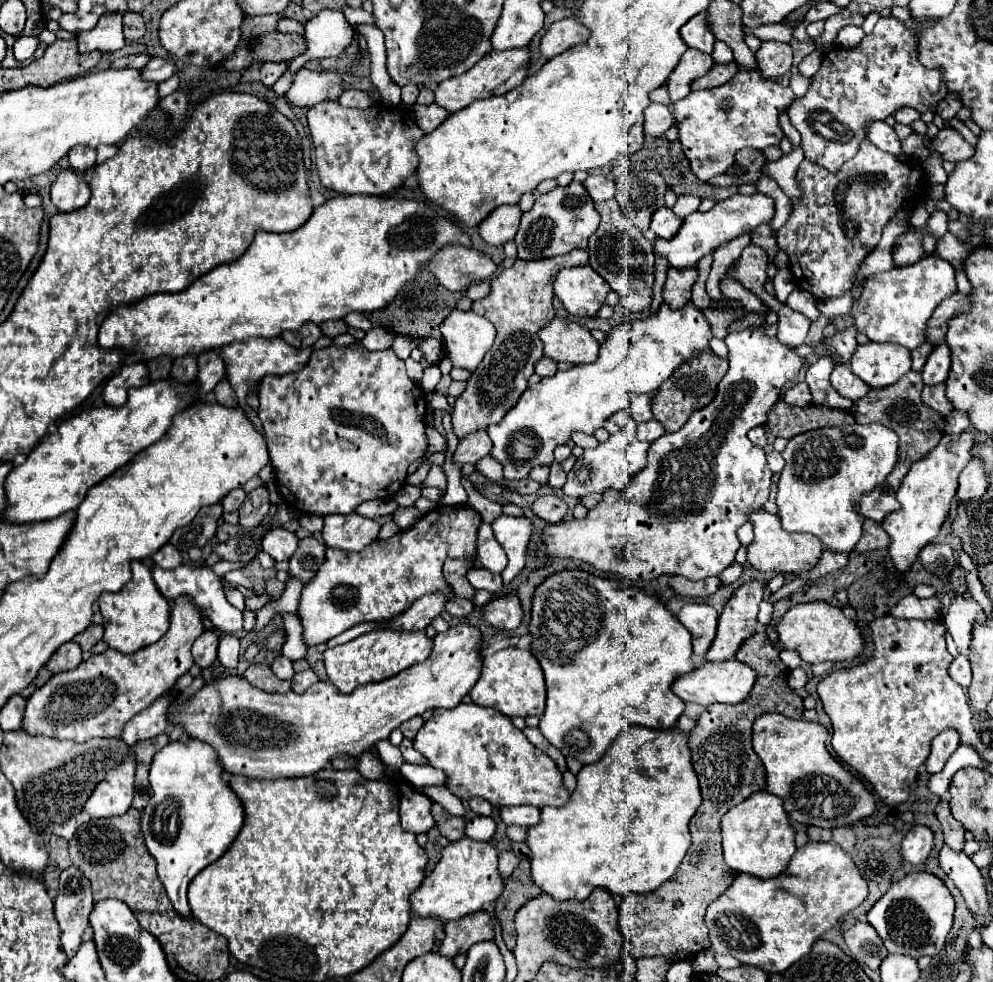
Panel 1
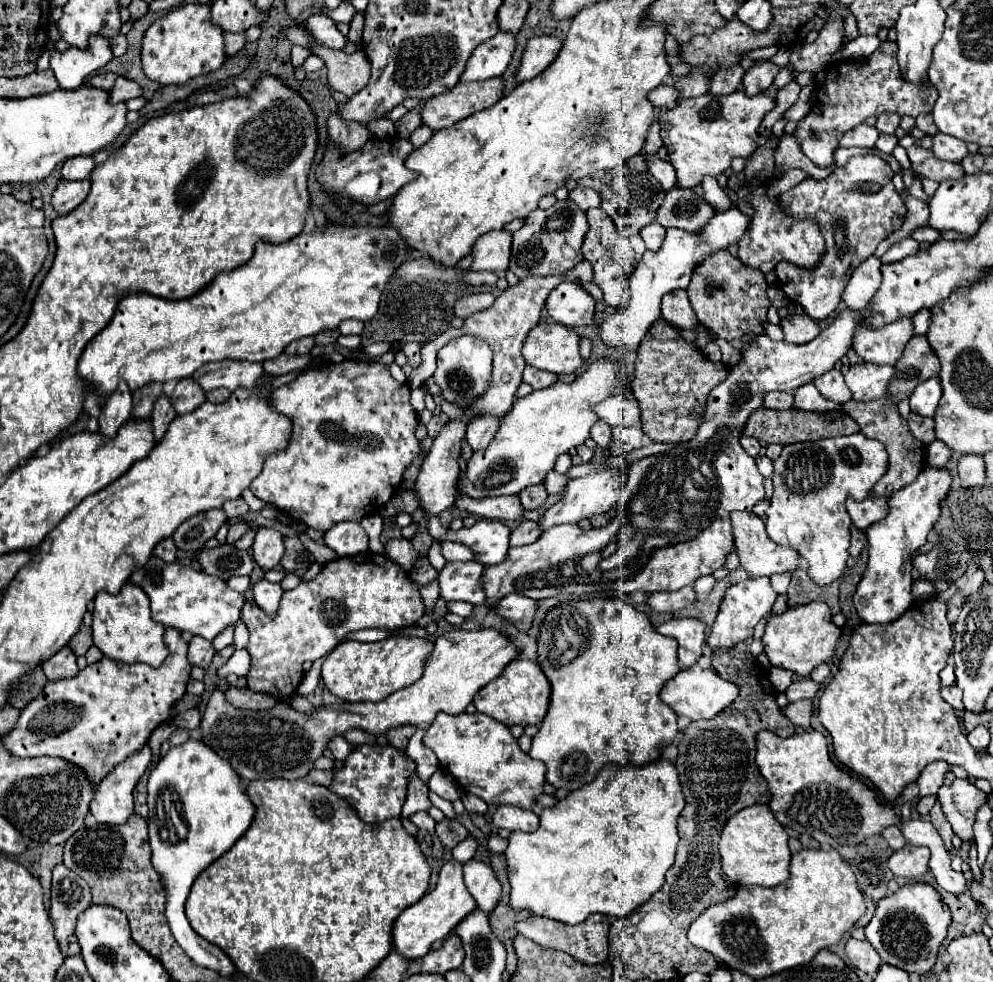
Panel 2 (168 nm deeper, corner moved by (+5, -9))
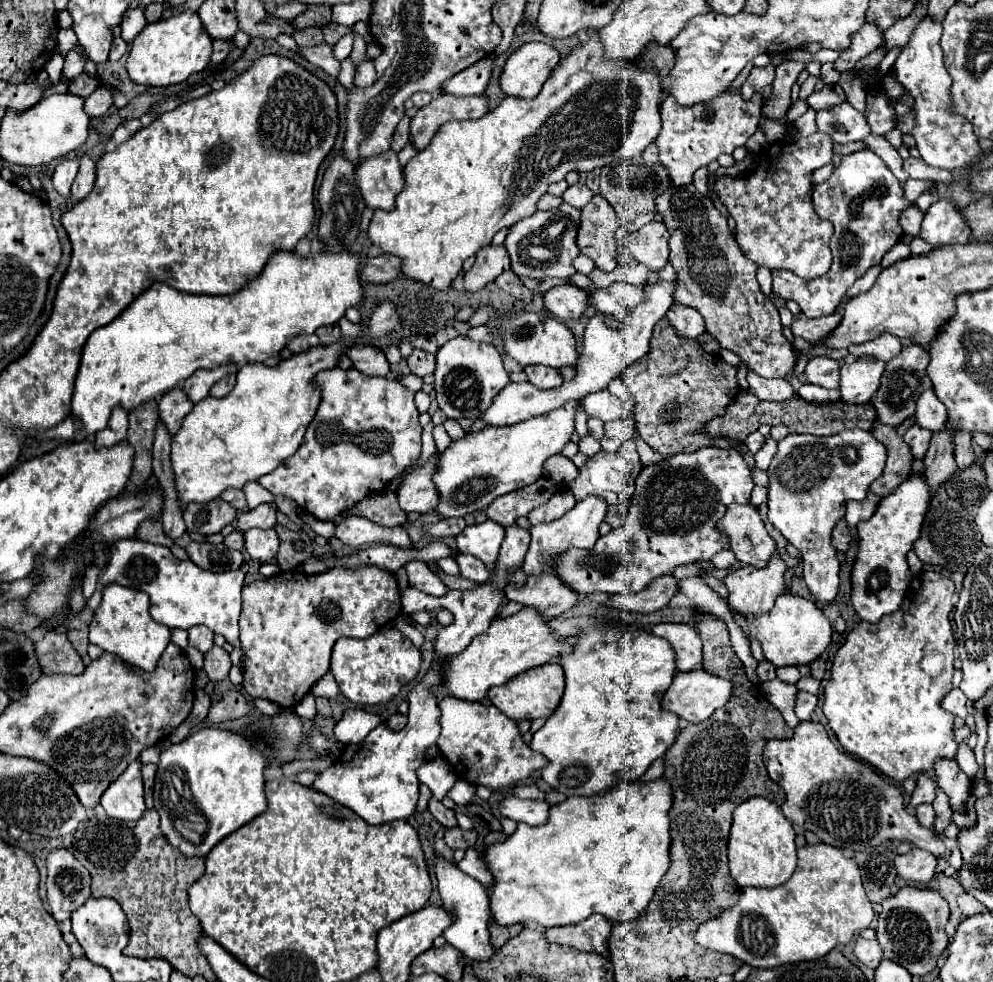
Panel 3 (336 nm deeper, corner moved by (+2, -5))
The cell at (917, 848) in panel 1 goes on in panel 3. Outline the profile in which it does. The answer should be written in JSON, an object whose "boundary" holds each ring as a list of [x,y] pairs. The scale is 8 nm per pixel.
{"boundary":[[[914,847],[910,853],[898,855],[894,865],[896,865],[896,871],[902,879],[916,881],[916,883],[928,883],[934,877],[936,861],[938,859],[930,851]]]}

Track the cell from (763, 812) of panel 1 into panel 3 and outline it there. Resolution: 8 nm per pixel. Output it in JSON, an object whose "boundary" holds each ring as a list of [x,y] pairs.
{"boundary":[[[752,797],[734,811],[734,821],[728,841],[728,867],[732,879],[740,887],[776,887],[788,881],[796,869],[794,827],[784,817],[782,809],[764,799]]]}

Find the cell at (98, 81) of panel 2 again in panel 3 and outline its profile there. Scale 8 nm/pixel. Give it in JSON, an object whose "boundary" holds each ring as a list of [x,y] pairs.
{"boundary":[[[80,73],[76,79],[72,79],[68,83],[68,93],[78,95],[78,97],[88,97],[94,89],[98,89],[98,79],[94,79],[86,73]]]}

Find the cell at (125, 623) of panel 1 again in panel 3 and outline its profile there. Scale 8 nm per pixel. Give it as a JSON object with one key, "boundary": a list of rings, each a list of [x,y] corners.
{"boundary":[[[108,585],[104,587],[104,597],[100,607],[94,613],[94,619],[90,623],[90,643],[98,645],[106,653],[118,655],[124,663],[144,669],[144,671],[154,671],[162,651],[170,643],[170,629],[156,623],[150,613],[148,613],[148,595],[136,589],[128,589],[122,585]]]}

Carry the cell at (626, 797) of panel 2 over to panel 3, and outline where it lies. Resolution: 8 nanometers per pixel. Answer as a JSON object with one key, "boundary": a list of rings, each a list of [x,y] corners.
{"boundary":[[[658,779],[644,785],[622,783],[604,795],[568,797],[550,809],[550,819],[544,825],[530,827],[528,823],[518,823],[518,829],[506,841],[492,843],[482,853],[482,861],[494,877],[488,893],[494,923],[510,927],[532,921],[548,929],[580,923],[594,913],[622,923],[638,919],[670,865],[670,807],[672,789],[666,781]]]}

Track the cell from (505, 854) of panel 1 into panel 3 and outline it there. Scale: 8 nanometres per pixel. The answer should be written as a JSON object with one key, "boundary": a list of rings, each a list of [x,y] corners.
{"boundary":[[[470,849],[470,851],[466,851],[466,855],[464,855],[464,859],[458,863],[458,867],[464,871],[464,873],[468,873],[470,877],[474,877],[476,881],[480,881],[484,887],[492,887],[492,875],[490,875],[490,871],[488,871],[488,867],[484,865],[484,861],[480,859],[480,853],[476,851],[476,849]]]}

